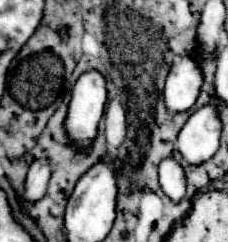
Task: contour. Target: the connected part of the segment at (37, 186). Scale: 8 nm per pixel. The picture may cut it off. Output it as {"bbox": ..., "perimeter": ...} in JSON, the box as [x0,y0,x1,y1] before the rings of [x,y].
{"bbox":[25,159,51,201],"perimeter":[[[35,159],[33,165],[29,167],[27,179],[25,179],[25,199],[27,201],[37,201],[45,195],[45,187],[51,177],[51,163],[49,159]]]}

